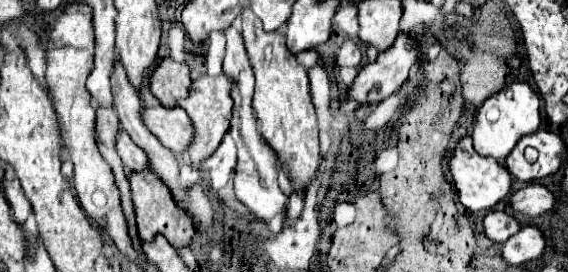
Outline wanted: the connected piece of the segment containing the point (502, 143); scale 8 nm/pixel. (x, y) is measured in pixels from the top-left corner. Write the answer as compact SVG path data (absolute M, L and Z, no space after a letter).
M511 83L499 93L485 99L485 103L479 107L475 125L473 125L473 147L479 155L493 157L497 161L503 161L507 153L515 147L515 143L527 135L539 129L541 115L539 115L539 95L527 85L527 83Z

